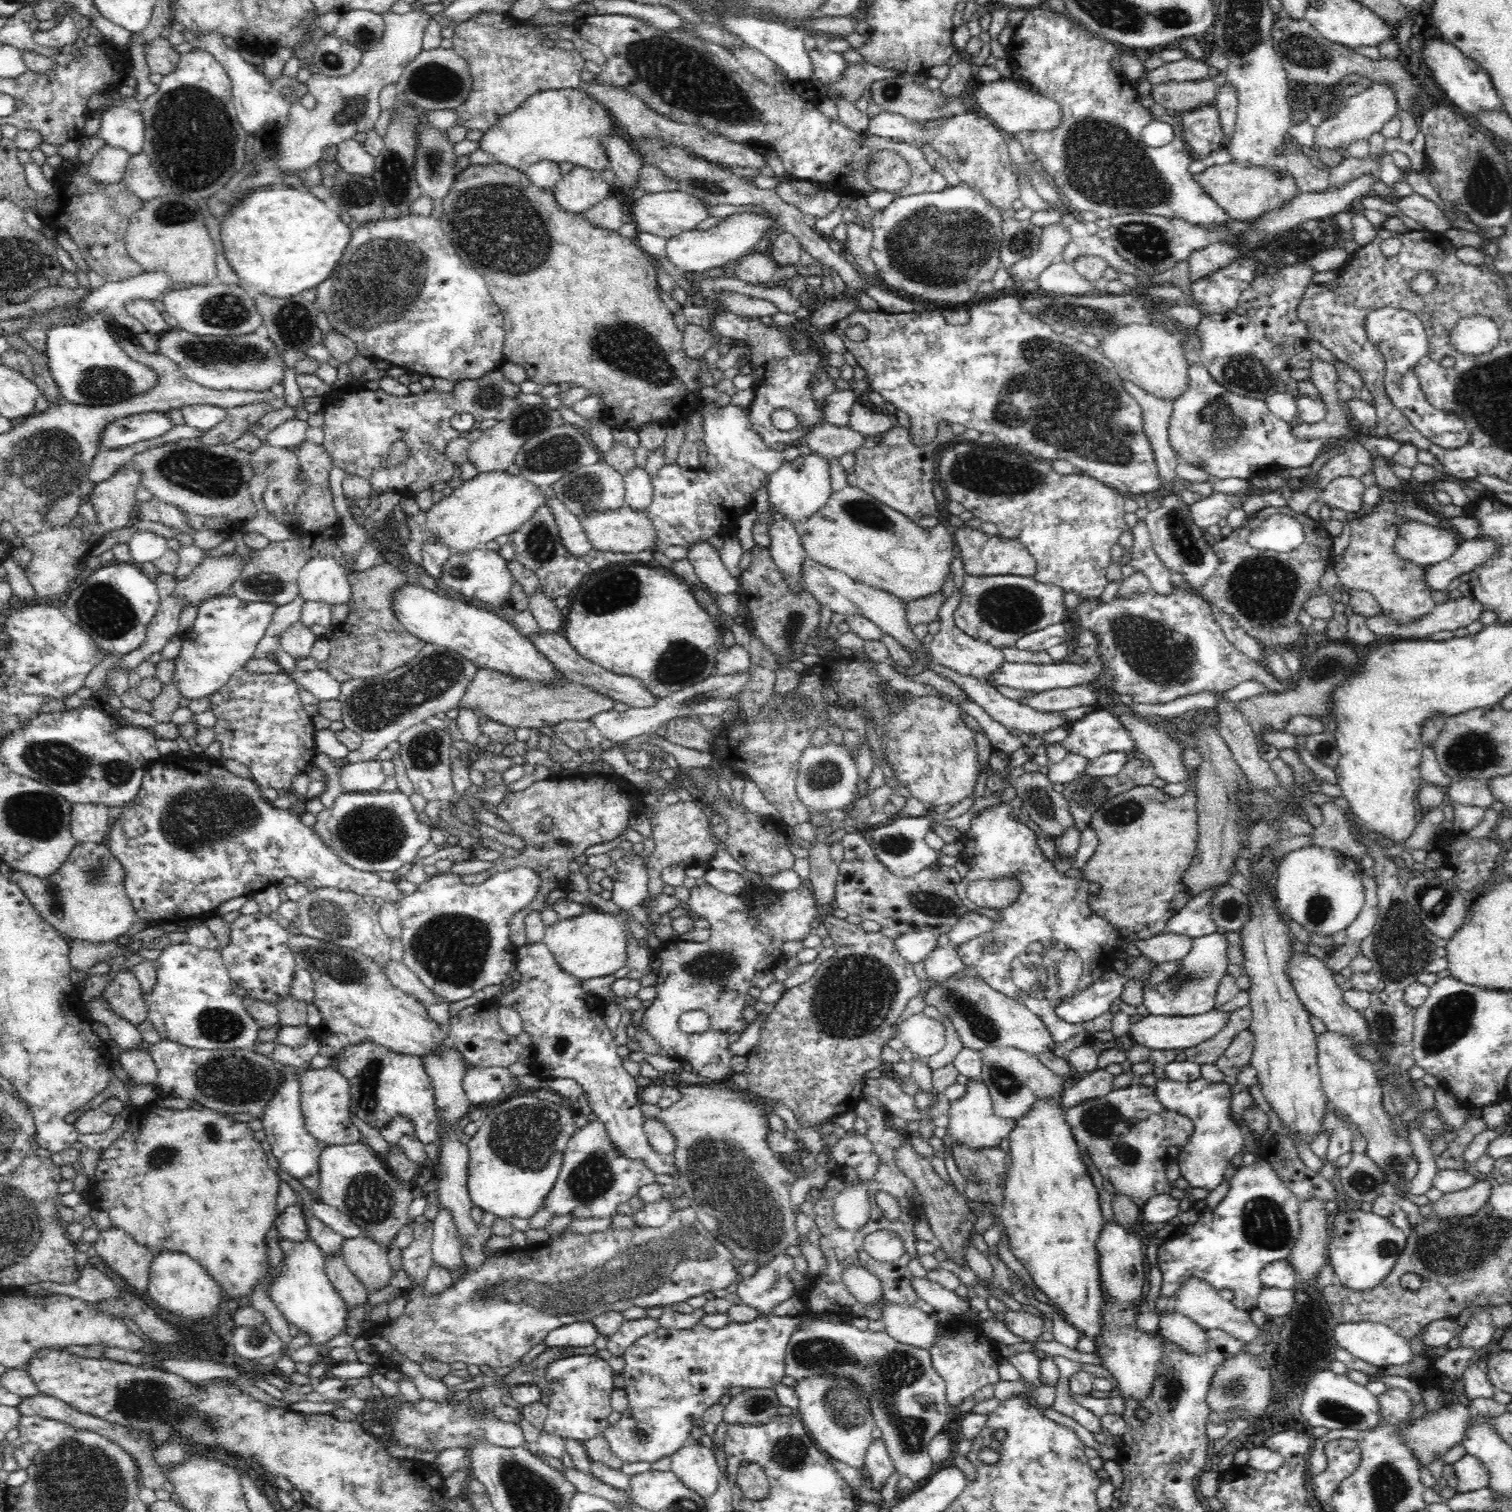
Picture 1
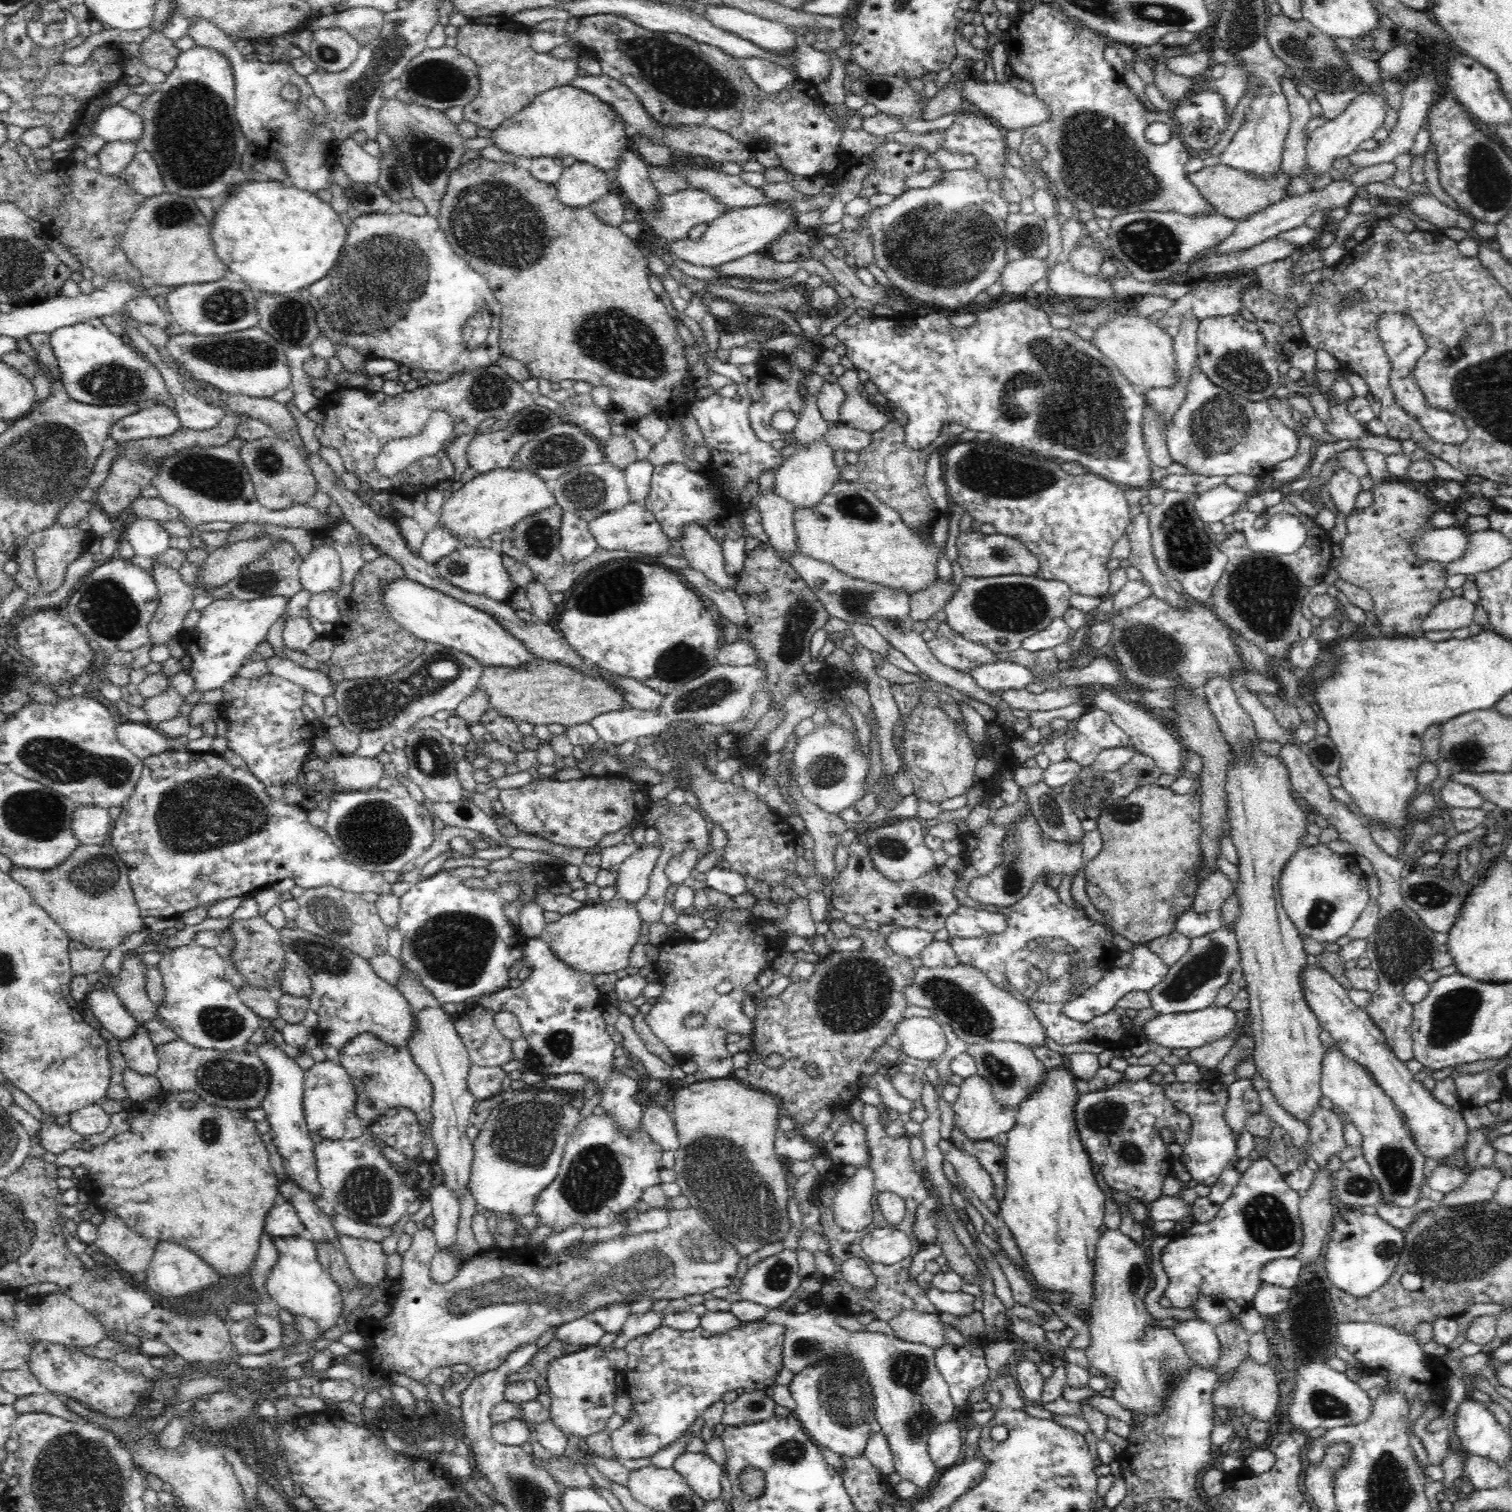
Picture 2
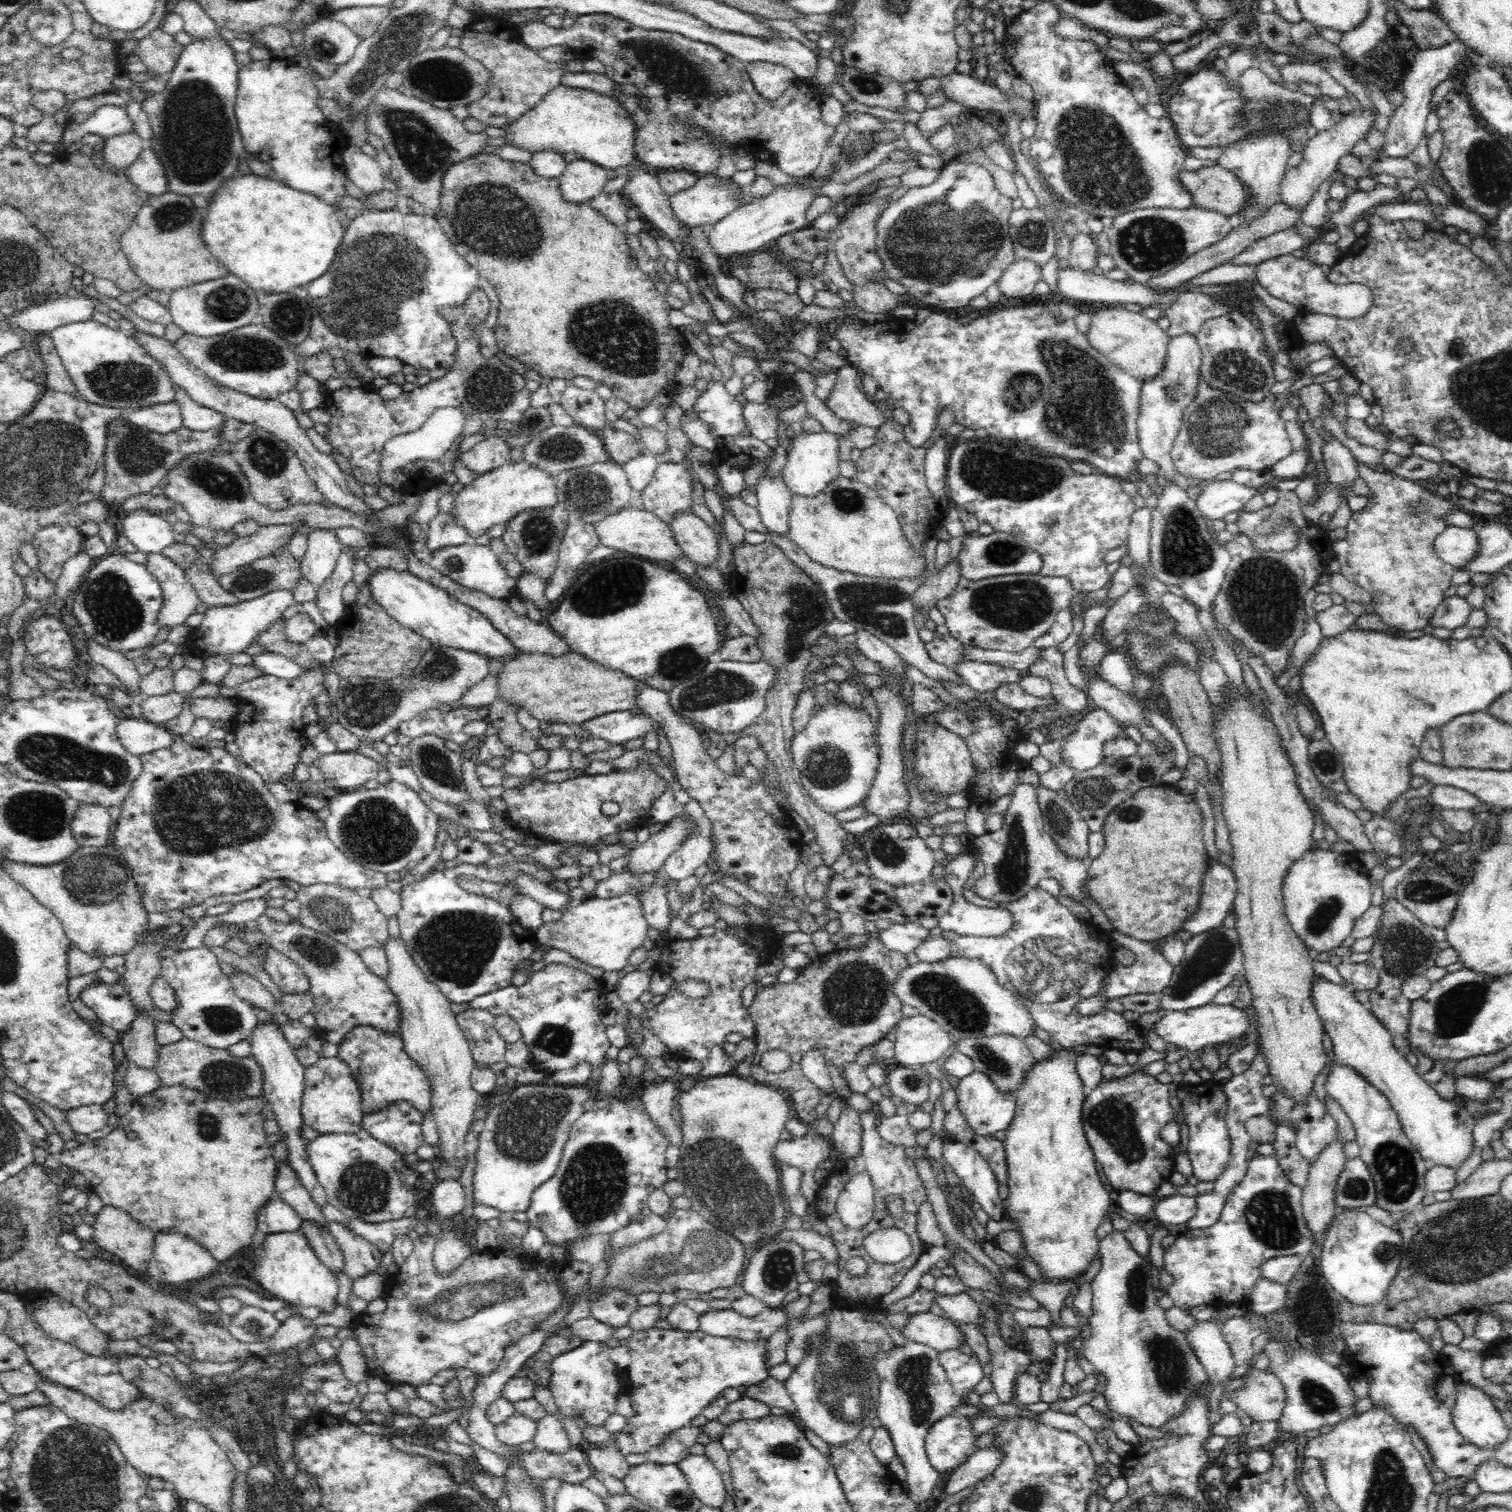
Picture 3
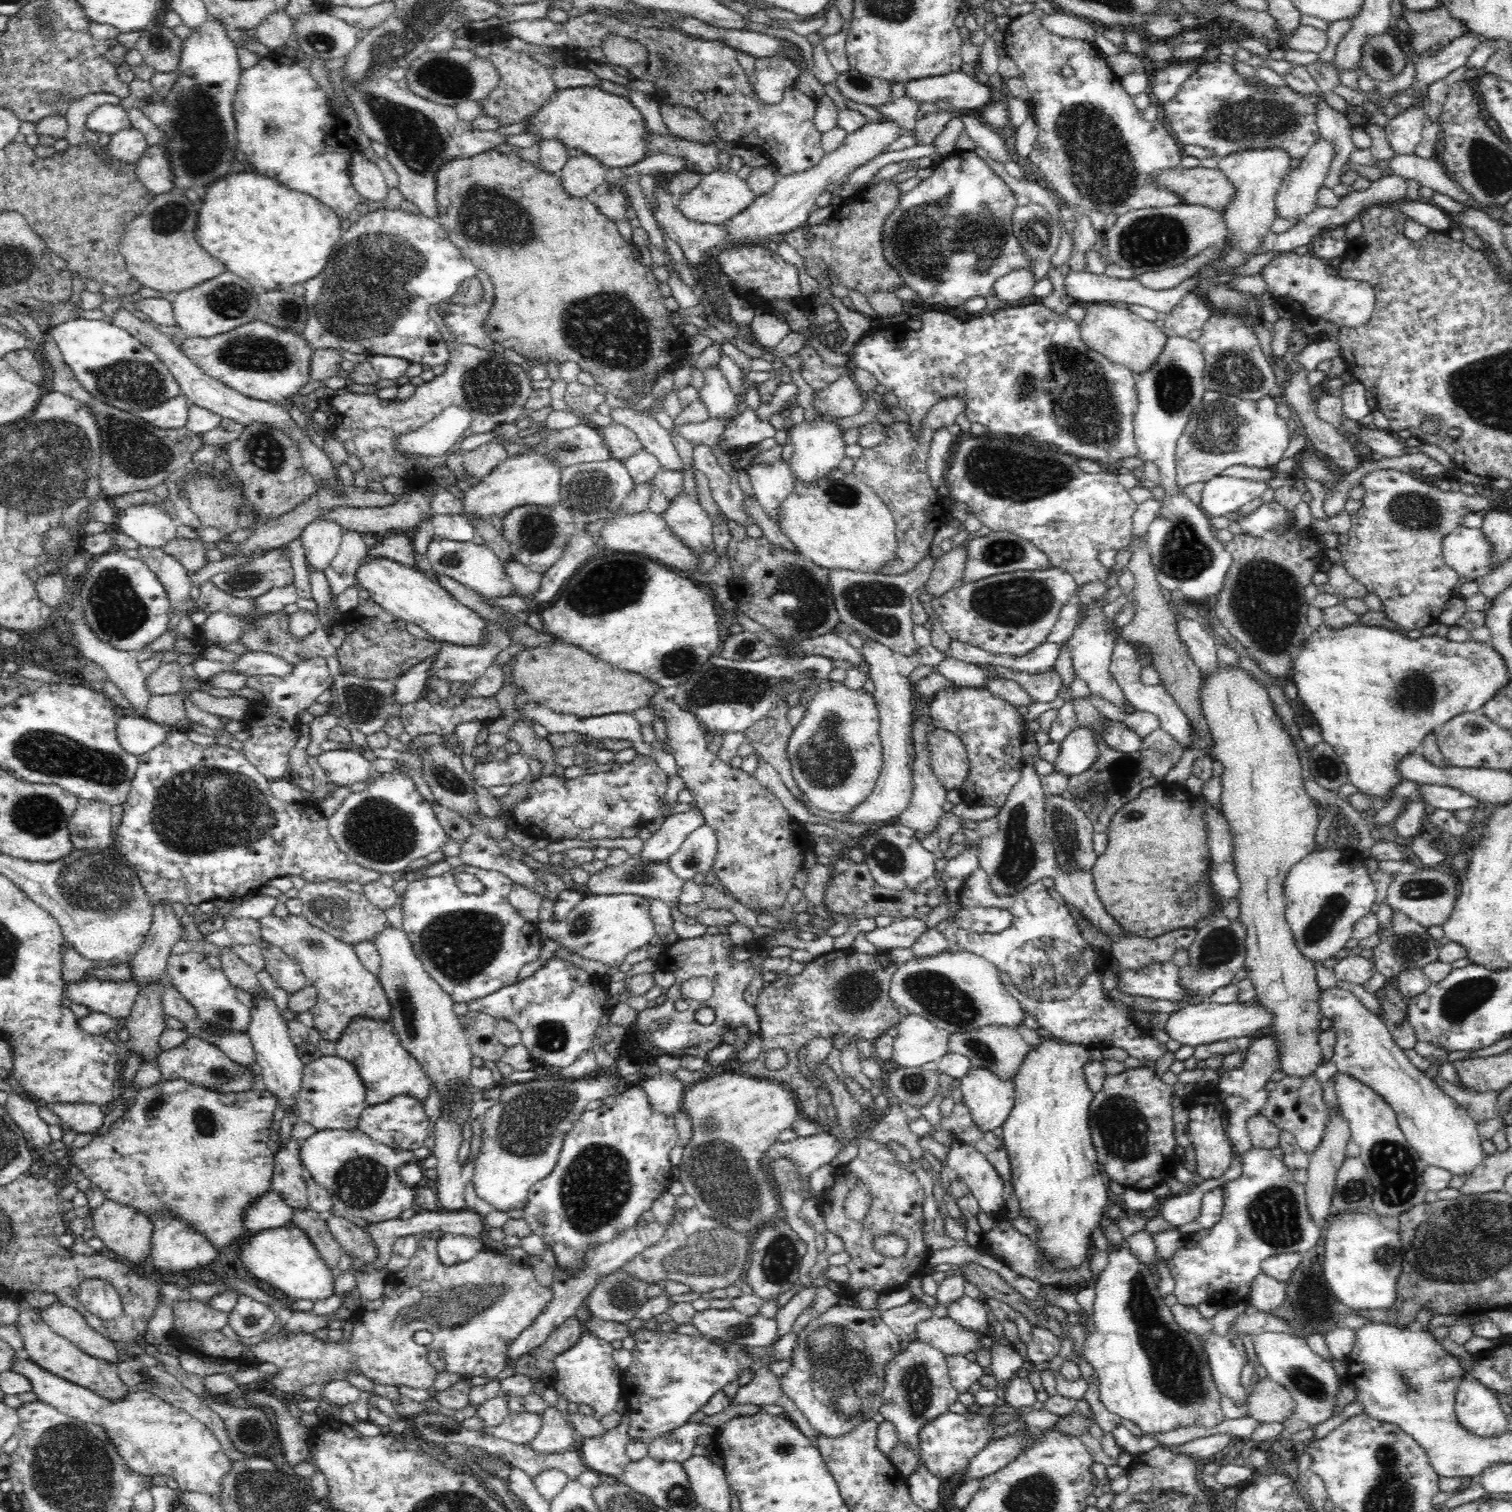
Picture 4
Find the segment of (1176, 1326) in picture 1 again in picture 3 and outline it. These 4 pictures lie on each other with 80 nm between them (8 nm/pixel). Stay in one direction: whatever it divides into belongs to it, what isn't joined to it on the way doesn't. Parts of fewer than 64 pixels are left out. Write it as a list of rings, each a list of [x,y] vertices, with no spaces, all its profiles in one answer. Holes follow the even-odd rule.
[[[1198,1321],[1196,1326],[1185,1332],[1188,1343],[1214,1385],[1228,1383],[1237,1367],[1229,1343],[1221,1334],[1219,1326],[1214,1321]]]

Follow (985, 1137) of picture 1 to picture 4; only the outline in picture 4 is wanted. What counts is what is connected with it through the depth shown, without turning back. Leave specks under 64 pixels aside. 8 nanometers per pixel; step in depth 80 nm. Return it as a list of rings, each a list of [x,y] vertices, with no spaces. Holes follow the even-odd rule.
[[[971,1066],[968,1072],[960,1079],[960,1082],[961,1094],[963,1095],[962,1102],[965,1108],[968,1108],[973,1124],[976,1124],[977,1128],[985,1133],[991,1132],[998,1126],[1002,1127],[1014,1106],[1014,1080],[1000,1080],[996,1073]]]

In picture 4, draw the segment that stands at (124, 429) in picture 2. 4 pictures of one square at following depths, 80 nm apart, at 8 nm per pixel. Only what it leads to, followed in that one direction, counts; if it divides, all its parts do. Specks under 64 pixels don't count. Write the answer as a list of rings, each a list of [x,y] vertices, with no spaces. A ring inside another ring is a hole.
[[[181,393],[160,406],[149,407],[136,414],[149,425],[156,426],[157,429],[172,430],[185,427],[188,421],[189,406],[192,405],[189,403],[189,399]]]

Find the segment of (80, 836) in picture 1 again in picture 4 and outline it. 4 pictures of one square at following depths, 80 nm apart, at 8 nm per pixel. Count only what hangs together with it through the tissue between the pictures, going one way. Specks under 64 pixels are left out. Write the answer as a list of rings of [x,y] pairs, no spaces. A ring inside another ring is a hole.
[[[81,800],[69,818],[71,841],[76,849],[106,849],[114,846],[115,828],[110,821],[110,805],[100,801]]]

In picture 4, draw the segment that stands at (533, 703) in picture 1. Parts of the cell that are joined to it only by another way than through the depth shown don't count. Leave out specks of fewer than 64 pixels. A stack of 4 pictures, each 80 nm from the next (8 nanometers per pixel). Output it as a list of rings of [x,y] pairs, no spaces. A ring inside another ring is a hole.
[[[565,641],[540,643],[515,654],[510,663],[512,686],[534,696],[534,704],[551,712],[578,718],[604,716],[624,712],[630,714],[644,708],[649,696],[656,694],[659,686],[646,677],[624,670],[613,669],[606,662],[592,657],[584,649]]]

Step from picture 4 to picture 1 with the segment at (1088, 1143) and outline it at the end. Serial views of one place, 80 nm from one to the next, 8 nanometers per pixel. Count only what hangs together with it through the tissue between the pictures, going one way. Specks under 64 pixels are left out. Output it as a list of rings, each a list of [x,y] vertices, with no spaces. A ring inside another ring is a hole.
[[[1062,1099],[1050,1101],[1036,1101],[1035,1105],[1031,1108],[1031,1112],[1018,1119],[1016,1126],[1008,1133],[1010,1138],[1010,1151],[1008,1158],[1009,1169],[1003,1187],[1003,1202],[1000,1205],[998,1215],[1002,1218],[1001,1224],[1006,1226],[1006,1234],[1010,1240],[1008,1247],[1012,1254],[1024,1264],[1028,1269],[1030,1276],[1033,1278],[1034,1283],[1038,1289],[1042,1290],[1054,1304],[1058,1307],[1058,1315],[1064,1314],[1068,1324],[1076,1326],[1080,1332],[1084,1332],[1088,1338],[1098,1338],[1100,1331],[1103,1331],[1103,1314],[1106,1313],[1106,1308],[1110,1298],[1107,1298],[1107,1291],[1103,1290],[1103,1285],[1100,1280],[1099,1271],[1099,1254],[1097,1253],[1096,1241],[1104,1226],[1105,1218],[1102,1214],[1100,1206],[1100,1197],[1098,1197],[1098,1189],[1088,1173],[1088,1168],[1082,1159],[1083,1153],[1080,1151],[1076,1138],[1072,1136],[1072,1129],[1068,1126],[1068,1121],[1065,1119],[1065,1112],[1062,1109]]]

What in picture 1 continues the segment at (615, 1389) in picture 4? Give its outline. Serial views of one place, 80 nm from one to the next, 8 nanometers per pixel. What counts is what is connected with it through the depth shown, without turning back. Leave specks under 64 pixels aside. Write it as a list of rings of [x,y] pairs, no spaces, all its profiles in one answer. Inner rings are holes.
[[[596,1353],[552,1362],[545,1375],[550,1387],[550,1404],[547,1405],[548,1418],[542,1431],[581,1442],[602,1434],[610,1426],[608,1417],[613,1412],[611,1395],[616,1389],[614,1375],[609,1362],[602,1360]]]

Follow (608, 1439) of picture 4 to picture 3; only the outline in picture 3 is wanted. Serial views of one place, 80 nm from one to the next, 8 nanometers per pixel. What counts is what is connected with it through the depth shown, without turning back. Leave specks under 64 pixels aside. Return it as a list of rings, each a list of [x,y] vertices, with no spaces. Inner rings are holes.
[[[614,1438],[604,1448],[591,1446],[586,1455],[595,1471],[606,1473],[621,1481],[627,1477],[631,1467],[630,1463],[626,1461],[620,1450],[618,1450]]]

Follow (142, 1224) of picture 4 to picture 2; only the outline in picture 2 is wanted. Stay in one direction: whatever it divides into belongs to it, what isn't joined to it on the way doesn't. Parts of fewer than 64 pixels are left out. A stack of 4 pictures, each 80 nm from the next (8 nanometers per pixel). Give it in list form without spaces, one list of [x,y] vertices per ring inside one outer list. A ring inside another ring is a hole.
[[[112,1212],[103,1213],[104,1220],[97,1225],[93,1248],[114,1258],[120,1270],[128,1272],[132,1280],[145,1284],[149,1262],[157,1244],[137,1236],[136,1232],[123,1224]]]

